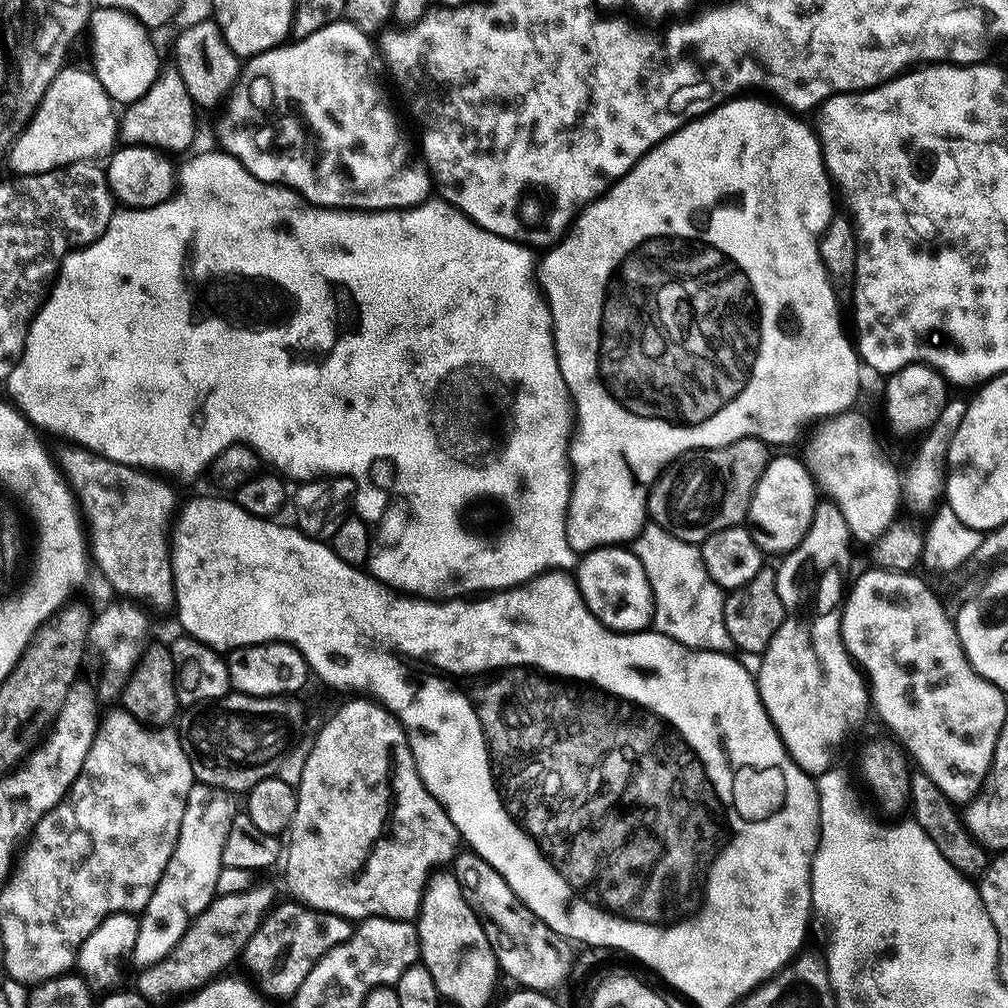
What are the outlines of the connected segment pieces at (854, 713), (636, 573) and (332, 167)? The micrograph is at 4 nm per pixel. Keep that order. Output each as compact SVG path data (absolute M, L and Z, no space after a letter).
M828 500L819 503L803 542L794 551L785 553L782 564L777 565L776 581L784 618L766 651L761 653L756 673L759 696L781 743L792 761L811 776L829 771L834 750L870 712L871 697L867 681L849 655L841 634L842 574L850 558L849 542L852 542L851 532L836 504Z
M609 546L583 553L575 565L574 575L588 609L613 632L643 632L651 625L652 616L656 613L656 599L652 596L652 587L642 562L638 562L638 558L627 547Z
M341 18L336 21L335 24L327 24L322 26L322 30L314 30L314 34L309 36L302 36L293 39L291 42L285 42L278 48L271 48L266 50L262 54L257 56L247 57L246 63L241 67L240 76L237 77L235 83L232 85L230 91L226 96L226 103L228 105L224 108L224 113L220 116L220 121L216 124L216 136L220 139L219 147L223 151L227 152L228 155L233 156L238 162L242 162L242 166L246 166L246 170L250 170L250 174L254 174L254 178L258 178L264 184L283 184L285 188L293 188L295 192L299 192L305 200L309 200L311 204L317 204L320 208L343 208L345 210L383 210L385 208L409 208L416 203L423 203L429 199L430 189L433 187L432 178L427 168L424 167L423 163L408 149L408 144L404 141L404 136L400 133L400 128L396 125L396 116L388 109L388 104L384 101L384 96L380 93L380 88L376 85L376 80L372 77L372 52L374 56L374 46L368 42L368 36L364 32L365 29L361 27L359 23L353 23L346 18Z

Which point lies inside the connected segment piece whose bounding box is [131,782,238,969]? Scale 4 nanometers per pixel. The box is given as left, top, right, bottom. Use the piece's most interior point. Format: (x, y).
(189, 883)

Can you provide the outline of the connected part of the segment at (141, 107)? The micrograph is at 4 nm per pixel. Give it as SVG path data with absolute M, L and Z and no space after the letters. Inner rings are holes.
M165 67L146 94L123 109L124 116L122 112L118 120L119 139L125 145L152 148L161 154L184 152L196 136L196 111L197 105L186 90L186 82L182 82L175 67Z

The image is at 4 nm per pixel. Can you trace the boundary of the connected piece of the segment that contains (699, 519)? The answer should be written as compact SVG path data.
M754 436L742 438L738 442L730 442L726 446L702 448L691 453L675 469L677 472L673 474L672 481L669 484L660 482L651 489L648 500L648 510L651 519L659 524L661 528L672 532L675 536L691 541L706 537L718 530L726 530L727 528L743 525L748 518L748 507L752 501L754 490L758 486L758 478L762 478L762 470L766 470L769 459L769 445L765 444L763 440L757 440Z

